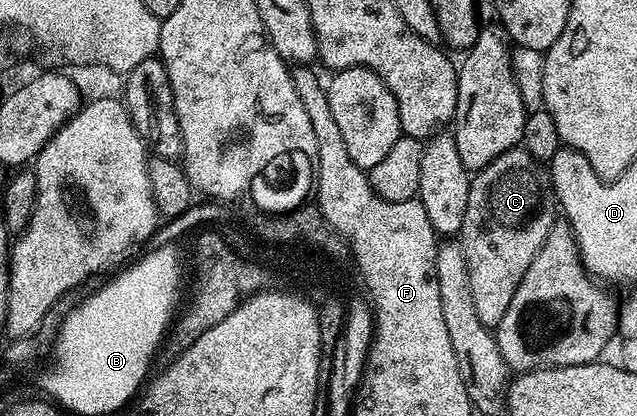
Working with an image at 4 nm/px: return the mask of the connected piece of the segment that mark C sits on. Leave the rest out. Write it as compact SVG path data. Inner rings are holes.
M522 148L507 150L498 160L486 164L486 168L475 171L470 181L470 196L466 200L466 216L462 220L458 240L466 252L466 268L470 272L470 296L474 296L474 308L478 308L478 320L489 328L494 328L506 316L526 268L538 256L542 244L552 227L558 222L558 203L551 185L543 177L541 163Z

